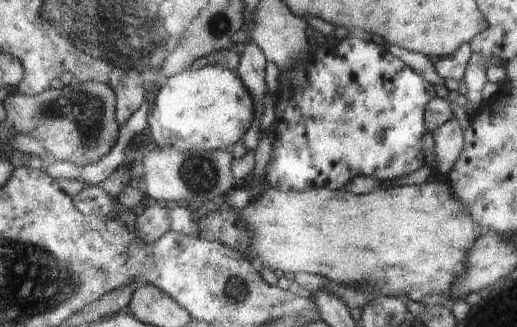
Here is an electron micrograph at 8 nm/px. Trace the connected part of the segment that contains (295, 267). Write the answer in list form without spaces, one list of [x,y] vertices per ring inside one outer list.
[[[426,181],[421,185],[375,189],[367,195],[359,195],[346,189],[326,187],[285,192],[273,190],[263,182],[258,195],[251,200],[236,196],[228,202],[233,204],[235,201],[240,206],[242,225],[252,237],[252,249],[243,256],[263,265],[265,271],[278,269],[291,277],[310,273],[348,287],[372,279],[377,294],[404,295],[408,300],[420,302],[426,295],[449,296],[452,285],[466,273],[466,257],[480,233],[462,203],[452,196],[447,184]]]

